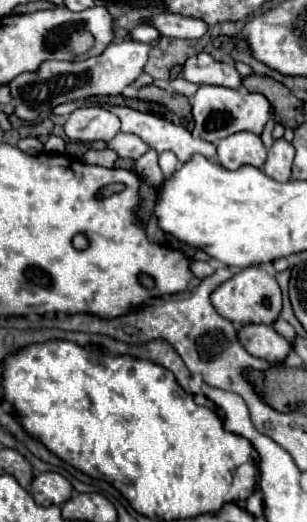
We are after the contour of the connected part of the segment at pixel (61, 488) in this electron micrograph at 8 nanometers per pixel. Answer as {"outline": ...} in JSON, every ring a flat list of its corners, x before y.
{"outline":[[44,472,34,478,30,494,40,506,62,506,62,502,70,500,72,490,72,484,64,476,56,472]]}

